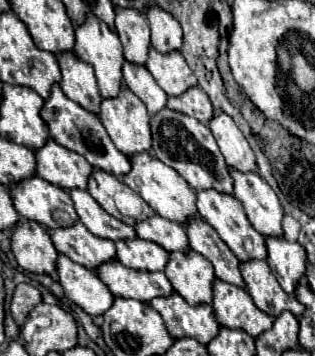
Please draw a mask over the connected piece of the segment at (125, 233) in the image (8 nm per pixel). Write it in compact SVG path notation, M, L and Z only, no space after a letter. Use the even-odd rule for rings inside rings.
M71 190L71 198L75 202L75 210L79 214L79 220L85 224L85 228L99 236L99 238L107 238L107 240L135 240L137 234L131 226L127 226L125 222L109 216L87 190Z

